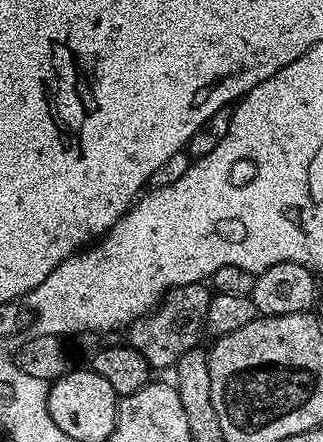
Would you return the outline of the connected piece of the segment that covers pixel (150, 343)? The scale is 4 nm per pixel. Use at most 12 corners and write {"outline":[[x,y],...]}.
{"outline":[[206,282],[166,292],[131,324],[130,346],[152,369],[200,346]]}

